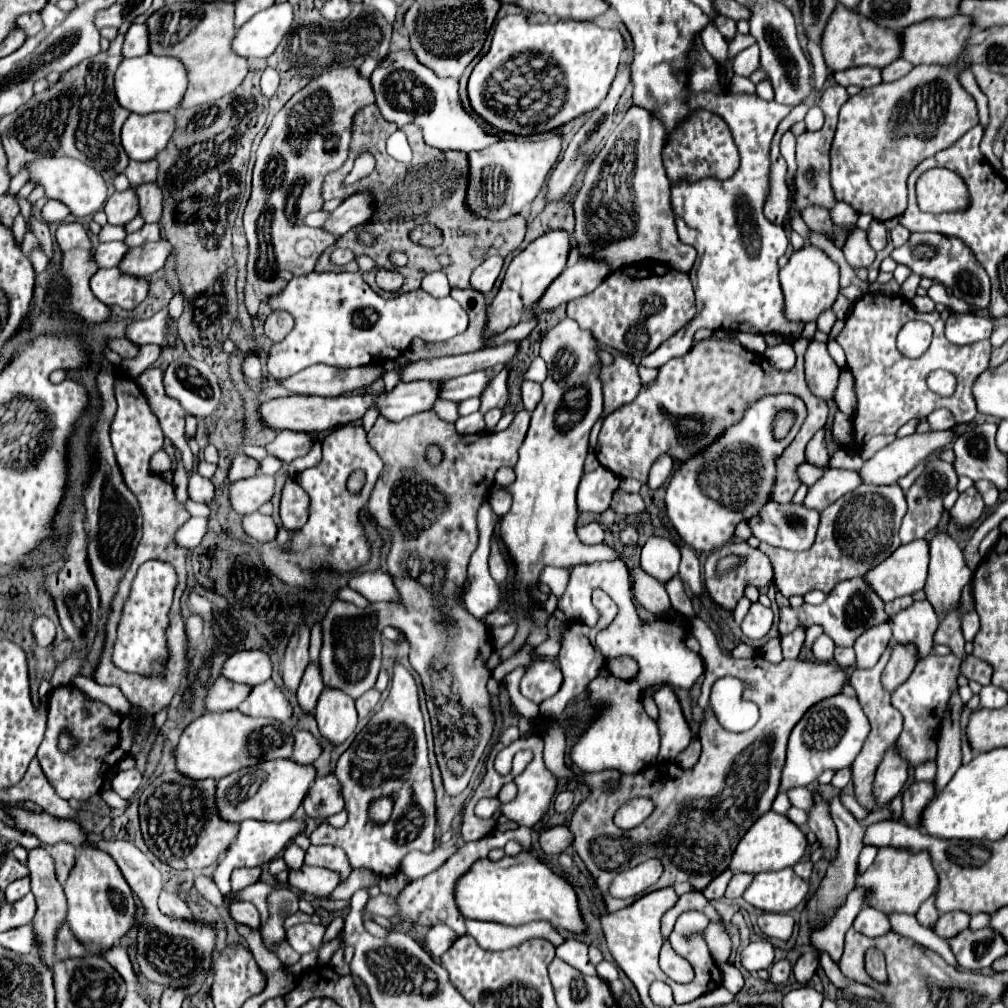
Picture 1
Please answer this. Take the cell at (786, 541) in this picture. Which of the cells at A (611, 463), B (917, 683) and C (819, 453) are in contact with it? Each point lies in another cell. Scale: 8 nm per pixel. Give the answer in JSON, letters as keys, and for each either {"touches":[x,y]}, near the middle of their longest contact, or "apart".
{"A":{"touches":[780,502]},"B":"apart","C":"apart"}

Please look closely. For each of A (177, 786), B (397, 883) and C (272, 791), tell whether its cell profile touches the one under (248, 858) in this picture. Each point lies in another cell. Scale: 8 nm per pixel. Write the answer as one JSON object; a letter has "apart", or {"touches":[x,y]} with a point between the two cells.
{"A":{"touches":[230,844]},"B":"apart","C":{"touches":[265,820]}}

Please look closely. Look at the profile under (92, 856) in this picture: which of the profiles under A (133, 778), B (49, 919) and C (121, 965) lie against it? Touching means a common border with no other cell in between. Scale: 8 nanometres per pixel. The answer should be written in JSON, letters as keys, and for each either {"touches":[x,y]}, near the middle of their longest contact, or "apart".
{"A":"apart","B":{"touches":[66,902]},"C":{"touches":[108,948]}}

